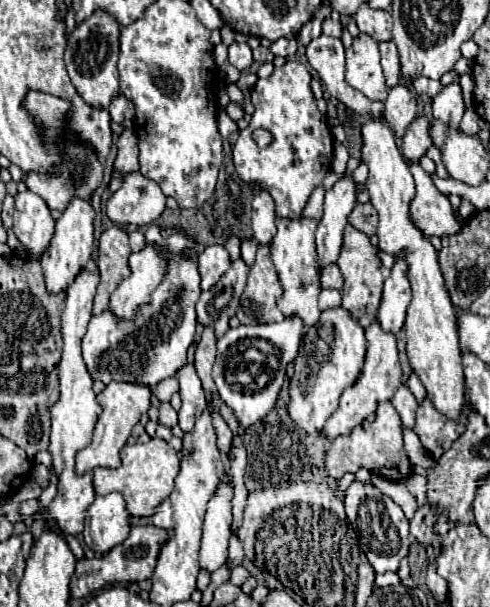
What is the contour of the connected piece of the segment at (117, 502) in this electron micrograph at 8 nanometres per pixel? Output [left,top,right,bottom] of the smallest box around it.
[83,493,129,553]

